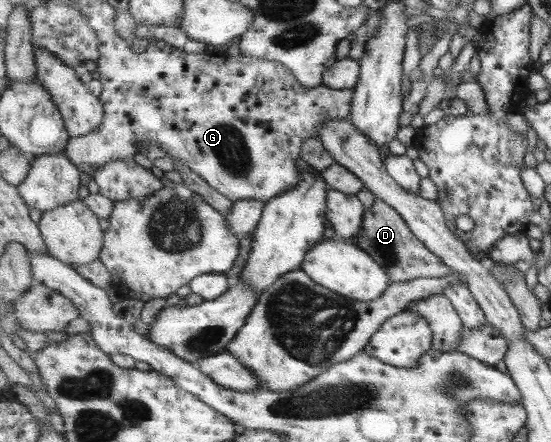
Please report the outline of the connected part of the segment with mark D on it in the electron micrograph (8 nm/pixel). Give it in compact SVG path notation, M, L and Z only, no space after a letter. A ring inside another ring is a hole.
M375 197L372 206L366 209L363 231L352 239L352 243L368 251L388 271L392 282L406 282L417 278L437 279L454 271L411 231L407 221L394 207L379 197Z

